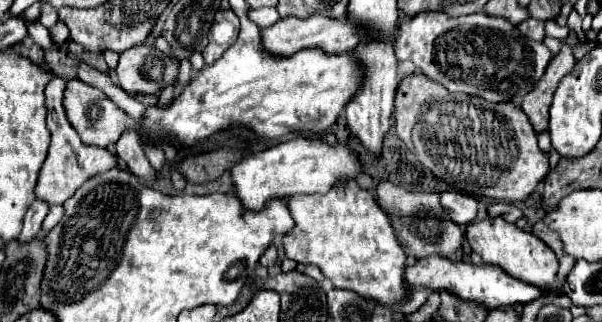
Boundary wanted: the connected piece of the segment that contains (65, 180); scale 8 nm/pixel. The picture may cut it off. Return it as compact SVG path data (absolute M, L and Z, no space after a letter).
M52 77L46 85L46 109L48 109L48 119L46 125L52 133L52 143L48 149L48 157L42 165L38 185L36 185L36 197L44 199L50 205L64 203L68 201L82 183L86 183L90 177L96 177L98 173L106 173L118 165L118 155L104 149L104 147L88 147L80 141L78 133L72 129L72 125L66 119L64 107L62 107L62 91L64 91L66 81L62 77Z

